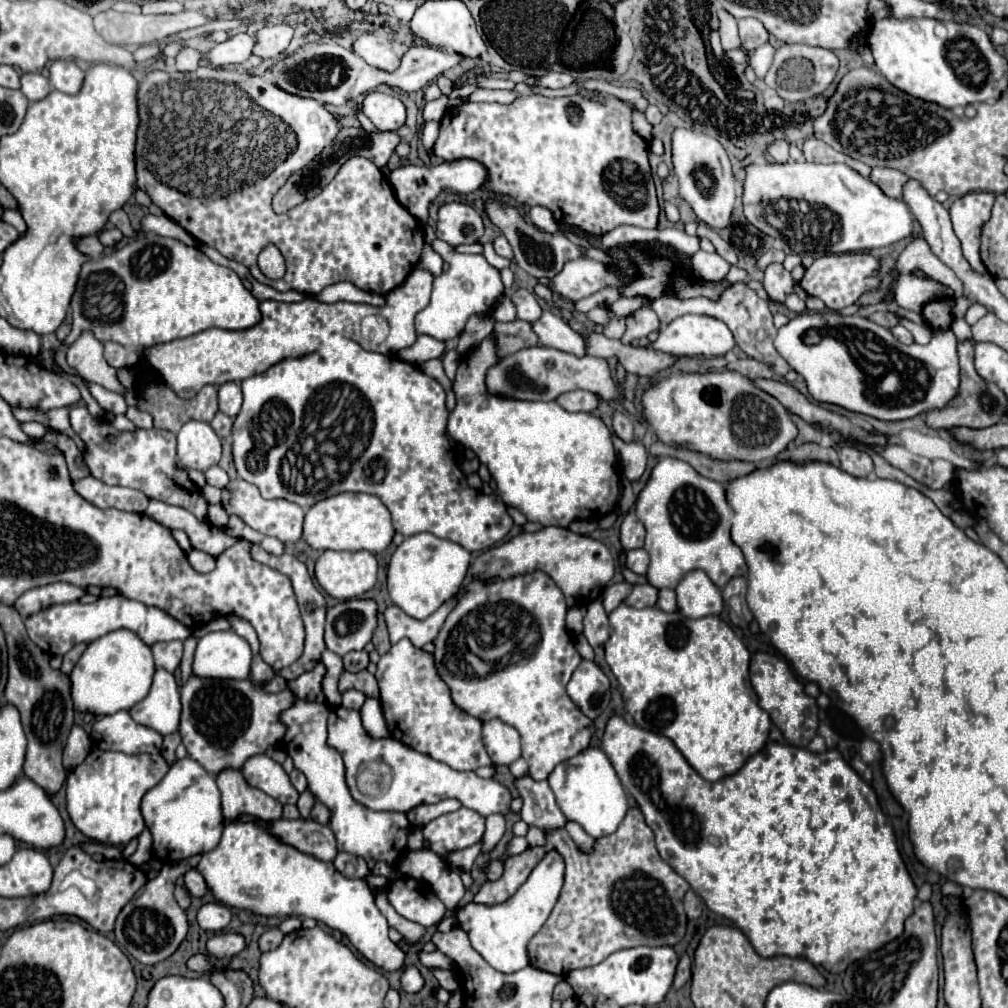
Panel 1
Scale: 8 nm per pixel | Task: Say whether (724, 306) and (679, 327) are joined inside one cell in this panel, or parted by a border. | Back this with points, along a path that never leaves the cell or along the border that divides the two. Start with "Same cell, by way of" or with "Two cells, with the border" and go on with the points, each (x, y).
Two cells, with the border (662, 326), (667, 326), (674, 318), (685, 316), (686, 314), (712, 316), (712, 318), (722, 320), (730, 328), (734, 335), (736, 348)

